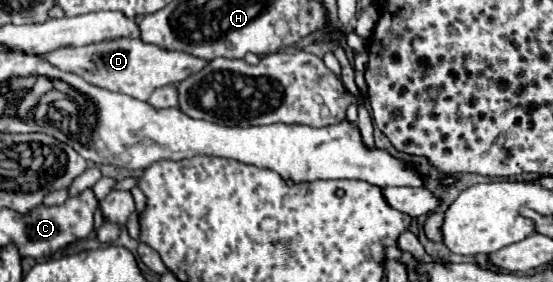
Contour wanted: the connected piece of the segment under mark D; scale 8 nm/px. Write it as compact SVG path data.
M106 40L100 44L88 44L84 48L60 48L60 52L48 52L48 56L42 58L58 66L60 70L82 76L94 86L126 94L136 100L148 100L148 96L156 88L176 84L184 80L184 76L198 72L206 64L196 56L188 56L184 52L168 52L156 48L154 44L144 44L142 40Z

